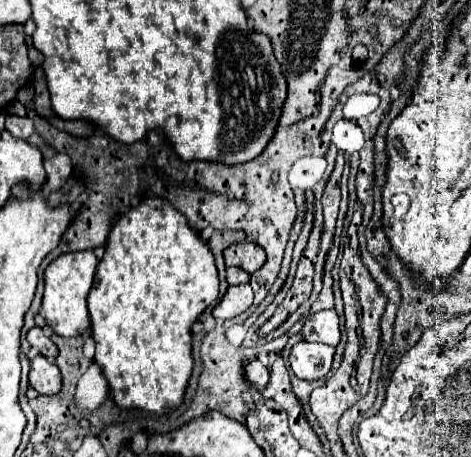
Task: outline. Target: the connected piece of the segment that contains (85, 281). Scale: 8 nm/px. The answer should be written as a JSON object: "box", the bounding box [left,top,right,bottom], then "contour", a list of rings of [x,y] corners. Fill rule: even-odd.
{"box":[41,251,99,337],"contour":[[[77,251],[77,253],[65,253],[57,257],[45,269],[45,293],[43,293],[41,315],[45,317],[53,333],[63,337],[75,337],[75,335],[81,335],[85,329],[89,329],[87,295],[93,287],[97,265],[99,261],[93,251]]]}

